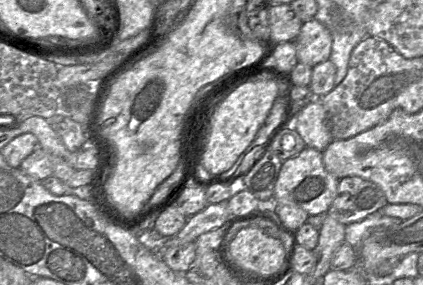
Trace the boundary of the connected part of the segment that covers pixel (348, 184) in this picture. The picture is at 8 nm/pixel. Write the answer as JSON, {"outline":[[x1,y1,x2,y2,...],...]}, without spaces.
{"outline":[[347,176,339,179,336,196,327,214,348,225,363,220,387,203,377,184,359,176]]}

